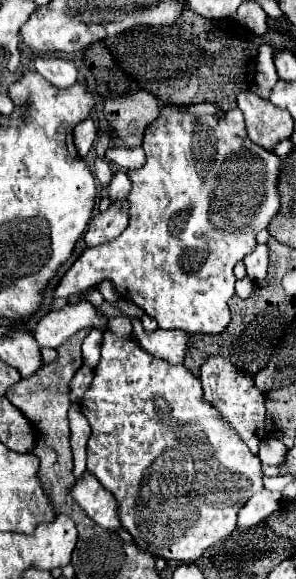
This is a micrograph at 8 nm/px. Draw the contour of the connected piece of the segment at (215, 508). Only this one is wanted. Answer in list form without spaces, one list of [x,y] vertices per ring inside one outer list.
[[[79,301],[47,313],[35,327],[35,339],[40,348],[56,349],[73,334],[89,327],[103,333],[103,345],[95,377],[81,399],[81,413],[91,425],[87,467],[119,501],[123,527],[133,535],[139,549],[167,561],[197,561],[203,549],[235,529],[237,511],[251,495],[263,489],[261,459],[249,453],[237,433],[205,401],[199,379],[185,365],[167,365],[167,361],[143,351],[133,337],[115,337],[107,329],[107,317],[93,303]]]

